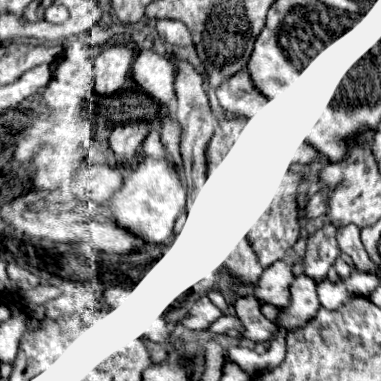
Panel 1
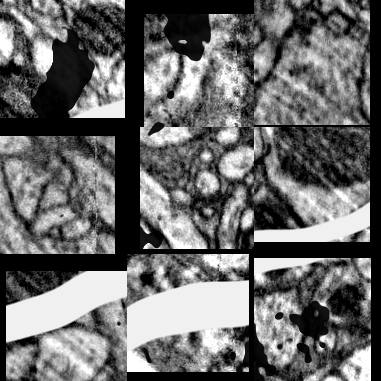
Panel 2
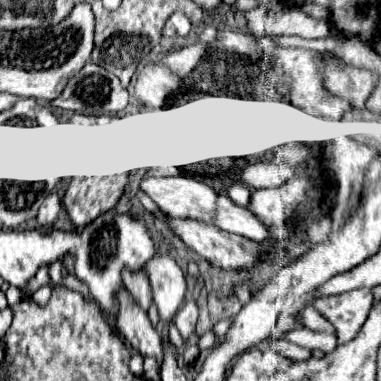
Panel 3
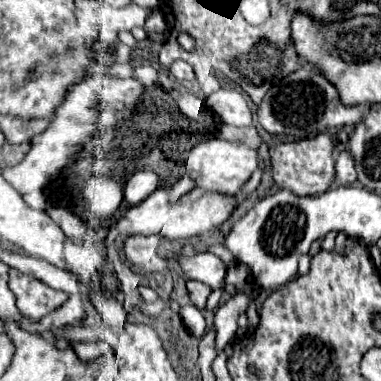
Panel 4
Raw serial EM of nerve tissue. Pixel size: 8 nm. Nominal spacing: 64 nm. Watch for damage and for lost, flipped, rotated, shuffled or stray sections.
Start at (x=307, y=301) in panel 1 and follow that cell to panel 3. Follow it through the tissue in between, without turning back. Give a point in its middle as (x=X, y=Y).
(x=131, y=322)

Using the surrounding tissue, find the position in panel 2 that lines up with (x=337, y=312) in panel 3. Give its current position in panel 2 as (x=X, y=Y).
(x=39, y=184)

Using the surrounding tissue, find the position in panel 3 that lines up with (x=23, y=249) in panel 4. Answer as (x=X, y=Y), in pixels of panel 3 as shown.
(x=354, y=267)

